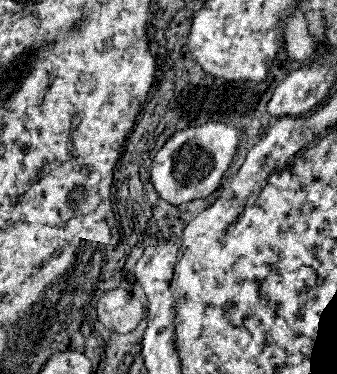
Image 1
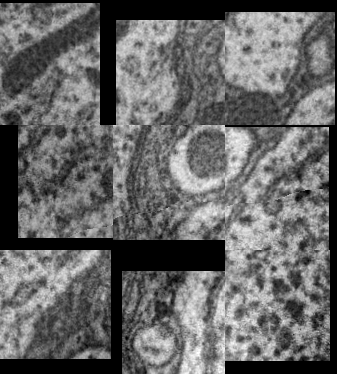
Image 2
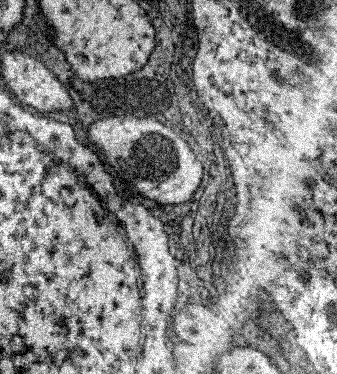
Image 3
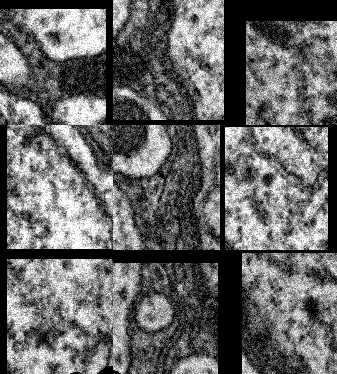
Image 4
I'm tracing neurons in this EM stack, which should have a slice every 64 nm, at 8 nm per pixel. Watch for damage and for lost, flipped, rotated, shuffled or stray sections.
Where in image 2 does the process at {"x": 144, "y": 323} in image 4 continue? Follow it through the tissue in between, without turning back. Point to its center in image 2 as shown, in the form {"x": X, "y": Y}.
{"x": 154, "y": 344}

